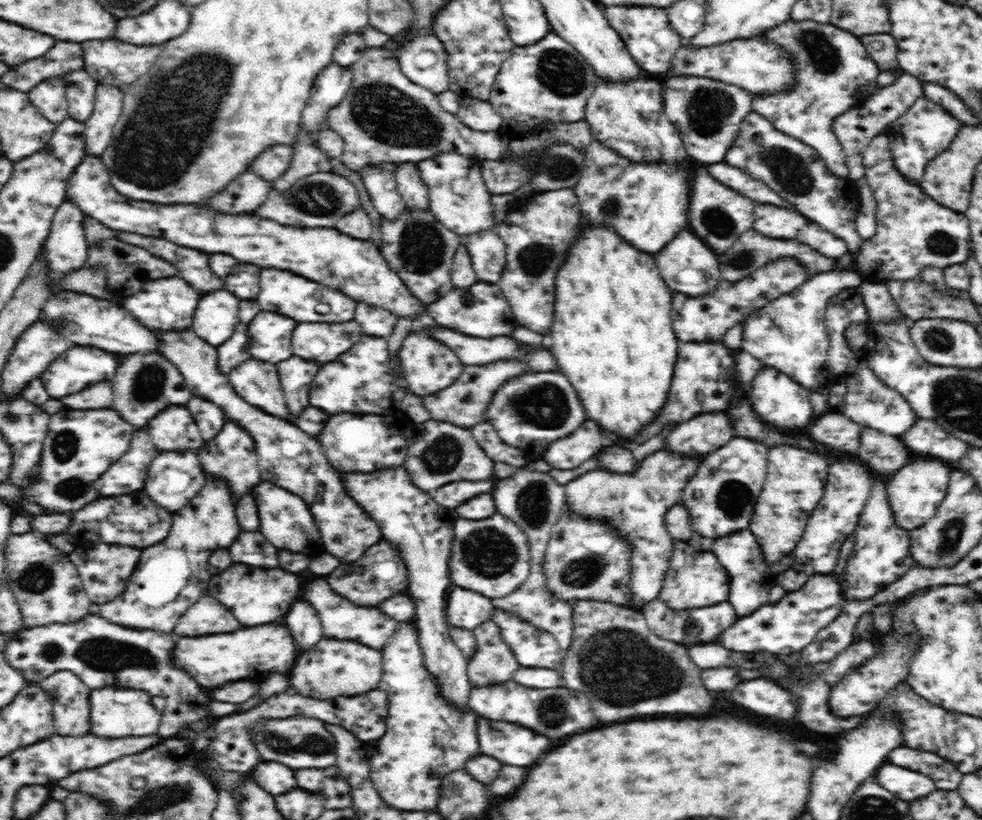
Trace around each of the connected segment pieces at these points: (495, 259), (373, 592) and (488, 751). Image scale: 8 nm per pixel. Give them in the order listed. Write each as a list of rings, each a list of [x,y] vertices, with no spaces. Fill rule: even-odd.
[[[494,229],[482,231],[475,235],[461,237],[465,244],[476,276],[484,282],[498,284],[506,266],[506,245]]]
[[[381,539],[365,552],[360,560],[350,564],[340,564],[332,574],[326,576],[326,582],[332,586],[332,590],[344,598],[350,598],[350,602],[360,604],[362,607],[378,607],[390,596],[405,594],[409,590],[409,573],[406,564],[403,564],[400,552],[386,539]]]
[[[476,720],[479,752],[510,766],[530,766],[548,752],[550,740],[530,728],[504,721]]]

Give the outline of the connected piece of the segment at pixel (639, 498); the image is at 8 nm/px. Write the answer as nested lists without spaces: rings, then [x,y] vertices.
[[[658,450],[639,462],[637,471],[615,473],[592,470],[565,484],[566,509],[580,516],[609,522],[632,545],[632,580],[627,585],[631,596],[630,608],[641,610],[644,604],[659,598],[660,587],[672,562],[675,541],[667,531],[664,516],[672,506],[680,503],[685,484],[696,474],[704,459],[705,456],[674,458],[672,454]]]

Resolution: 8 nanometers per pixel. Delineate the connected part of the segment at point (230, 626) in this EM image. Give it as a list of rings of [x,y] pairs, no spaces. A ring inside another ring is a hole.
[[[210,596],[200,598],[192,608],[178,620],[174,627],[175,636],[206,636],[220,632],[234,632],[242,628],[240,622],[216,600]]]

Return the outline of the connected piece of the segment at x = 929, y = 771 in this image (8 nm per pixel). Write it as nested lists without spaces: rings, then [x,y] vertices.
[[[894,748],[888,754],[888,760],[890,764],[912,768],[914,772],[930,776],[936,782],[938,790],[958,790],[962,780],[962,774],[952,762],[936,756],[936,753],[922,749]]]

